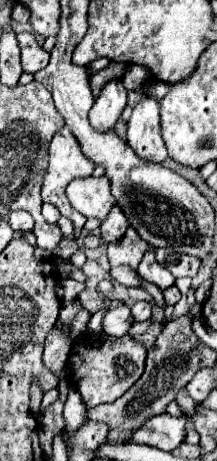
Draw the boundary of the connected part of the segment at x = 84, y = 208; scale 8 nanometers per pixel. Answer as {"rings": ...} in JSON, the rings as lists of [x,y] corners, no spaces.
{"rings":[[[100,176],[100,178],[78,178],[68,184],[66,196],[70,204],[84,214],[86,218],[98,218],[100,222],[108,216],[110,208],[114,206],[112,194],[110,194],[110,182]]]}

